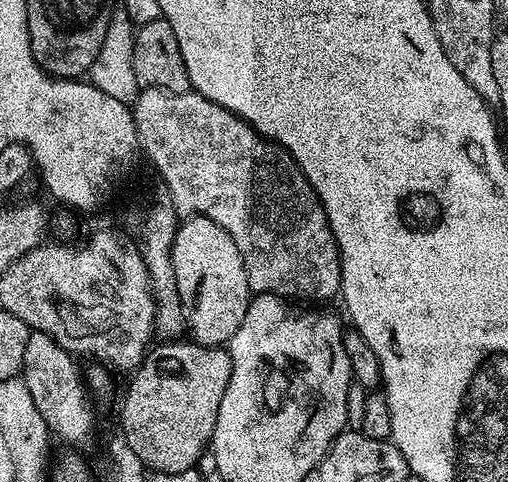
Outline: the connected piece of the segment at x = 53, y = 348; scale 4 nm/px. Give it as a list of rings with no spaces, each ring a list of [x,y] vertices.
[[[32,331],[26,341],[22,381],[26,389],[30,389],[30,397],[34,397],[34,405],[38,413],[42,413],[49,432],[68,443],[84,443],[96,427],[96,415],[88,404],[89,392],[86,390],[82,367],[80,371],[75,362],[79,363],[72,352],[62,349],[54,337],[41,331]]]

